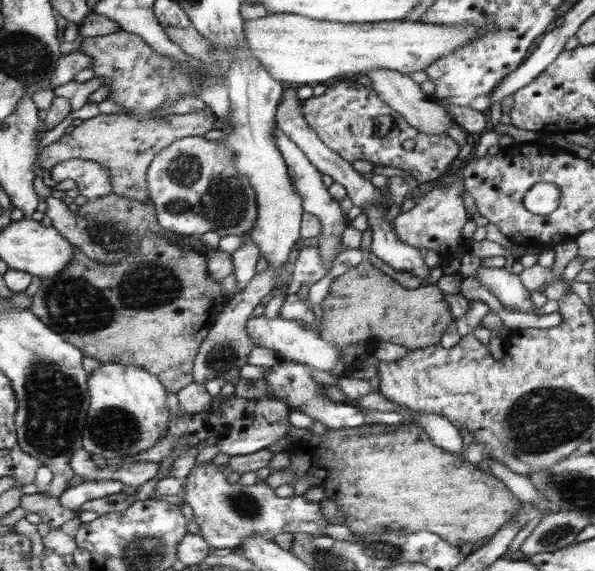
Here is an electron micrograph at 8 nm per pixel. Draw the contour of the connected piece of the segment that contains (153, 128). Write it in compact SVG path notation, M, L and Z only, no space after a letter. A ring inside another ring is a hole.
M210 109L192 114L170 113L154 120L136 120L136 117L127 113L99 113L90 120L84 120L71 134L65 133L57 142L44 146L37 162L43 170L51 170L59 162L70 159L99 162L110 171L113 194L148 203L151 193L147 185L147 171L155 156L178 140L208 134L214 129L215 119L215 114Z

